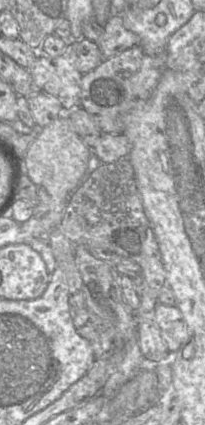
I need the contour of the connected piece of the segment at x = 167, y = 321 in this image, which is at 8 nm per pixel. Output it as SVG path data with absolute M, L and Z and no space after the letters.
M158 303L153 311L163 341L170 352L176 352L187 342L187 326L181 311L176 306Z

